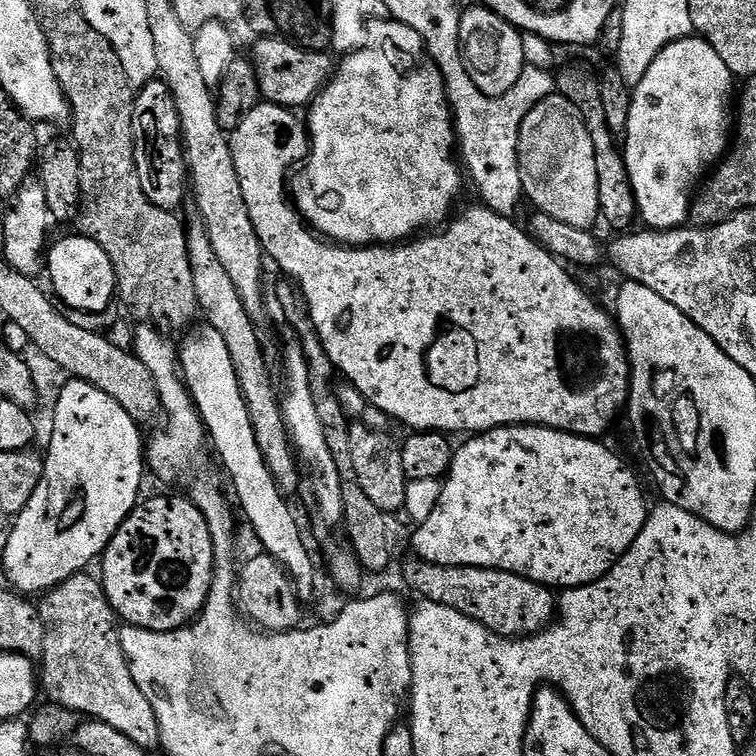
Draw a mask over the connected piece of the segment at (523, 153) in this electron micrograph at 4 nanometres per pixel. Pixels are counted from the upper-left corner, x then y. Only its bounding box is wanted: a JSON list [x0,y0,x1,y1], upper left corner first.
[518,94,601,228]

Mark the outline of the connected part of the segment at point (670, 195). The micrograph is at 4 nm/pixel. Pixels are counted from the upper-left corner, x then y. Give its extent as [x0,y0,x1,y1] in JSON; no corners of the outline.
[622,38,734,228]

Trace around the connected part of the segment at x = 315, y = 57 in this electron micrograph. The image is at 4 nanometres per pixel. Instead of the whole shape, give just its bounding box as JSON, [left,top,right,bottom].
[254,38,334,109]

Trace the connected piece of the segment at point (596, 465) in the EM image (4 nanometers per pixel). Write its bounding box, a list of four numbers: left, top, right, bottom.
[412,426,649,590]

